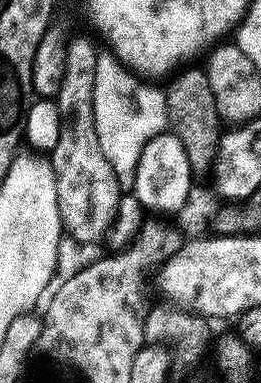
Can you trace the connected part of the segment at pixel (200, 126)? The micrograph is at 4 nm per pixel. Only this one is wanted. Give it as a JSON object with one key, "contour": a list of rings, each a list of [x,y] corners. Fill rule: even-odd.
{"contour":[[[193,68],[182,69],[172,79],[174,82],[170,84],[165,94],[165,106],[169,110],[168,125],[171,132],[182,141],[190,164],[190,172],[193,176],[199,176],[214,169],[217,152],[221,148],[223,123],[215,108],[215,96],[211,92],[208,73],[204,69],[189,69]]]}

